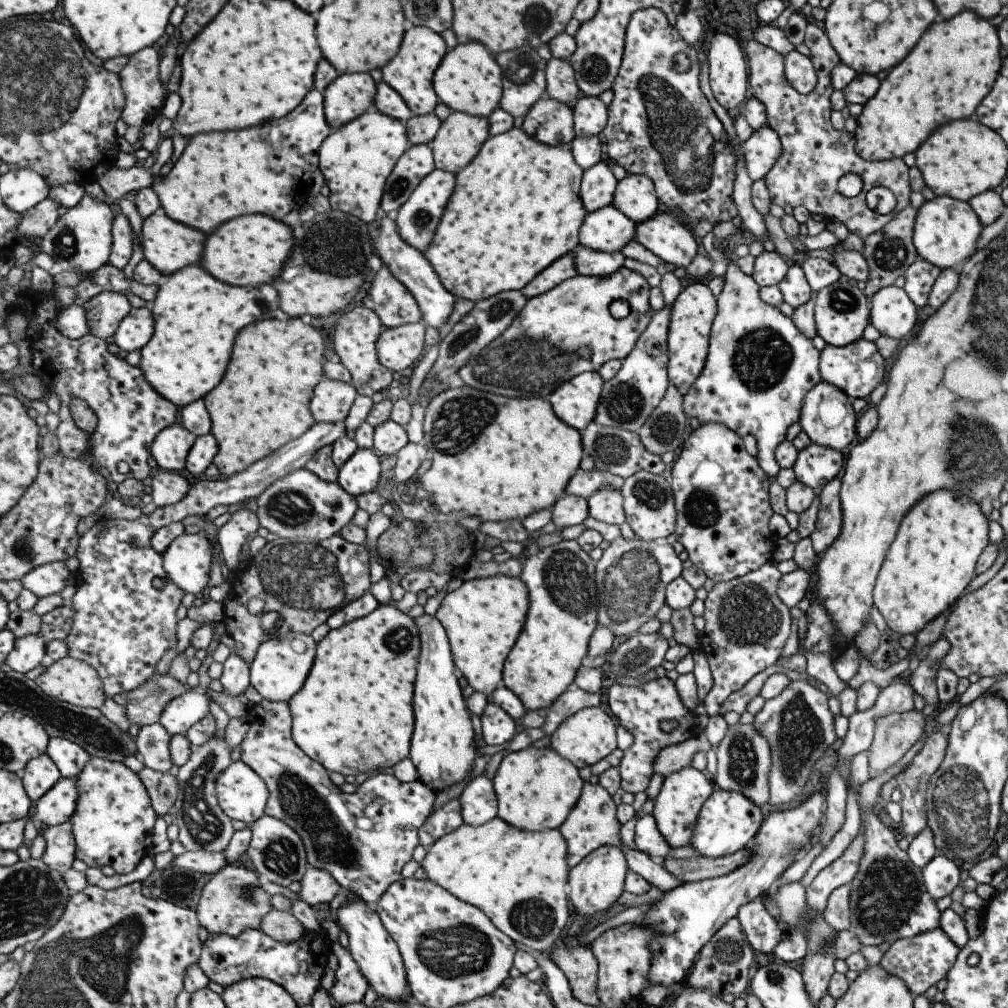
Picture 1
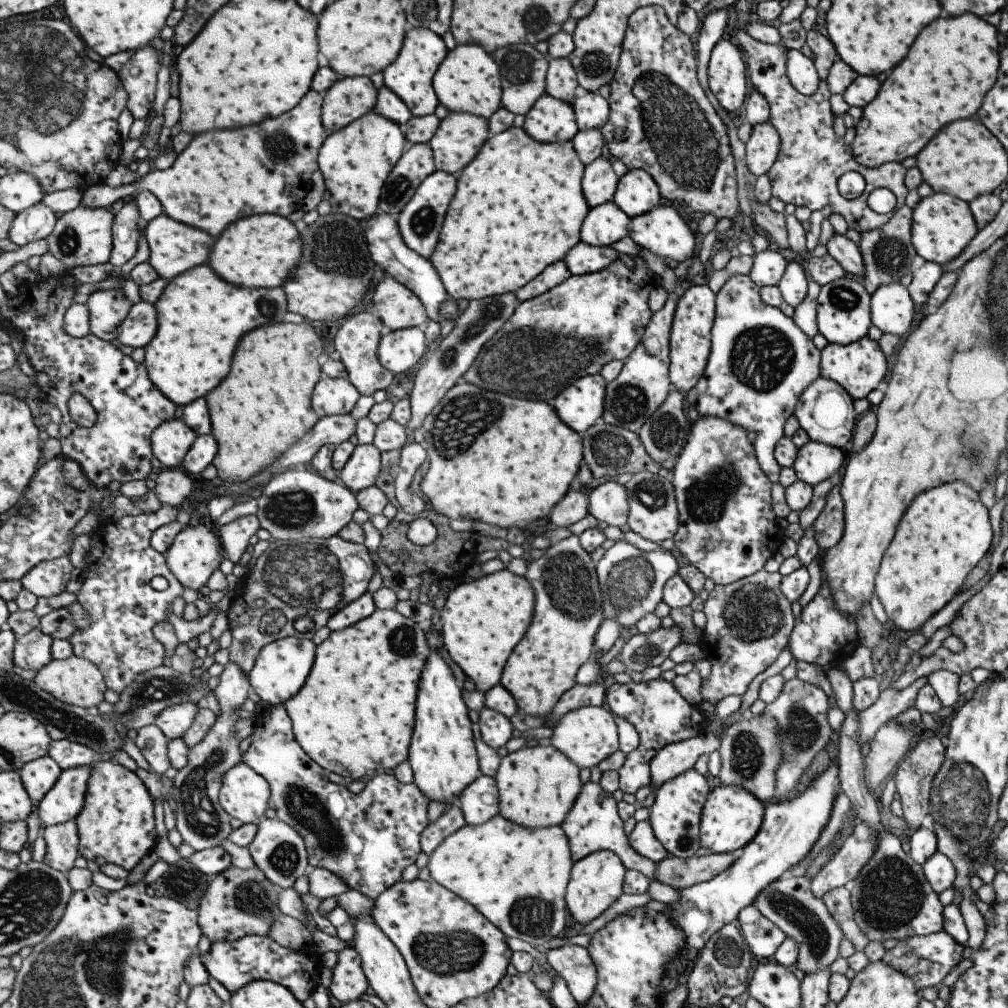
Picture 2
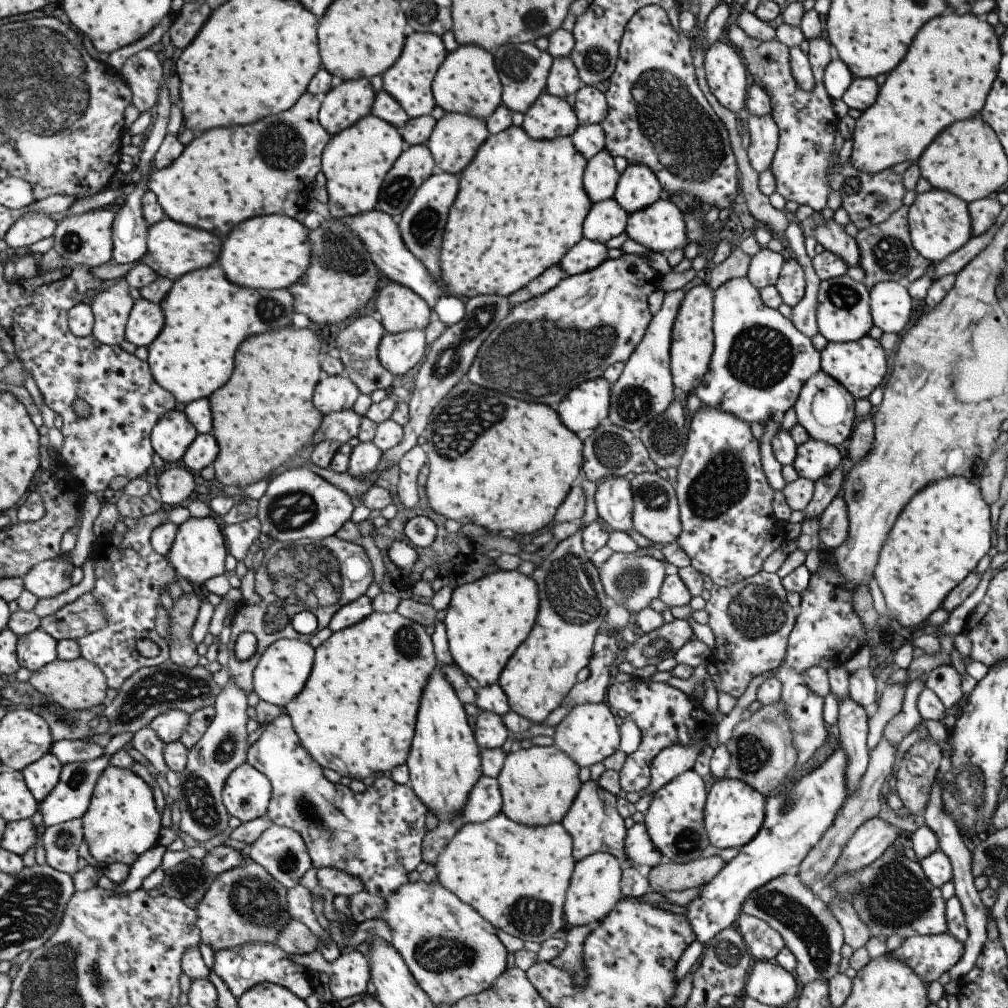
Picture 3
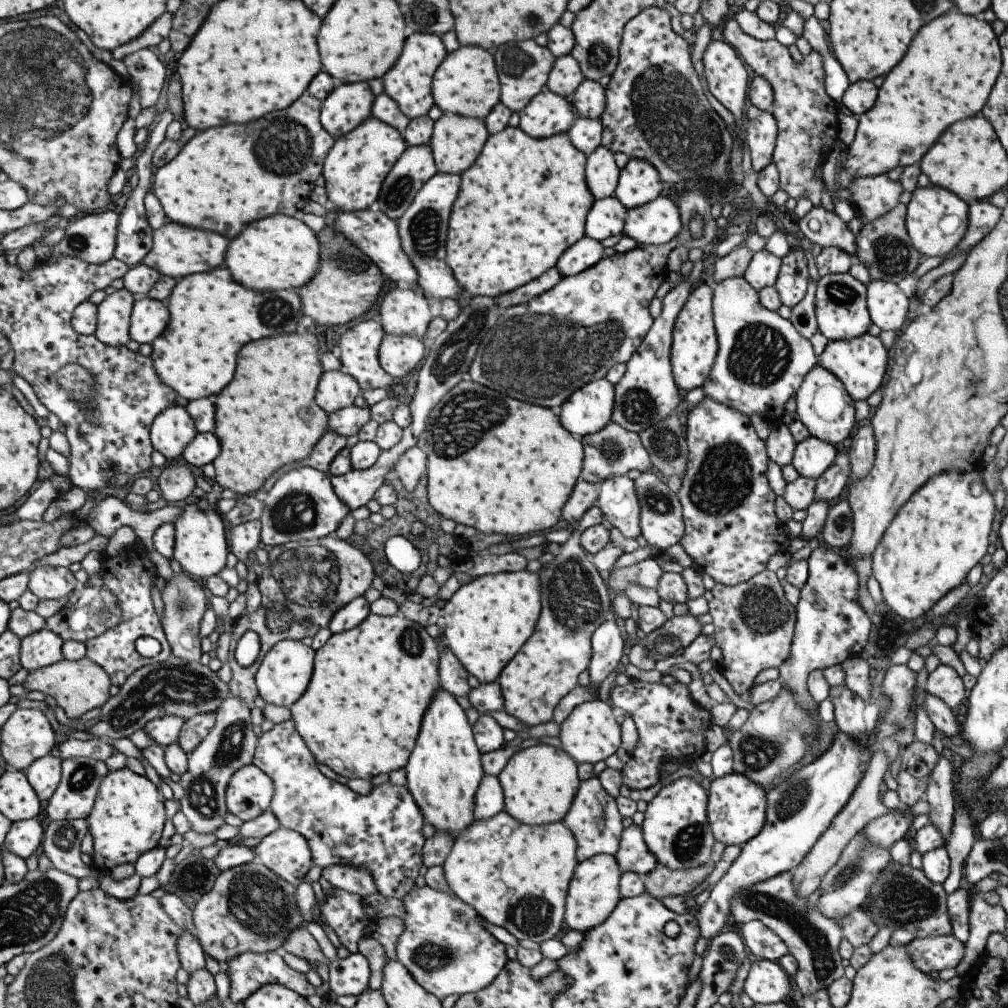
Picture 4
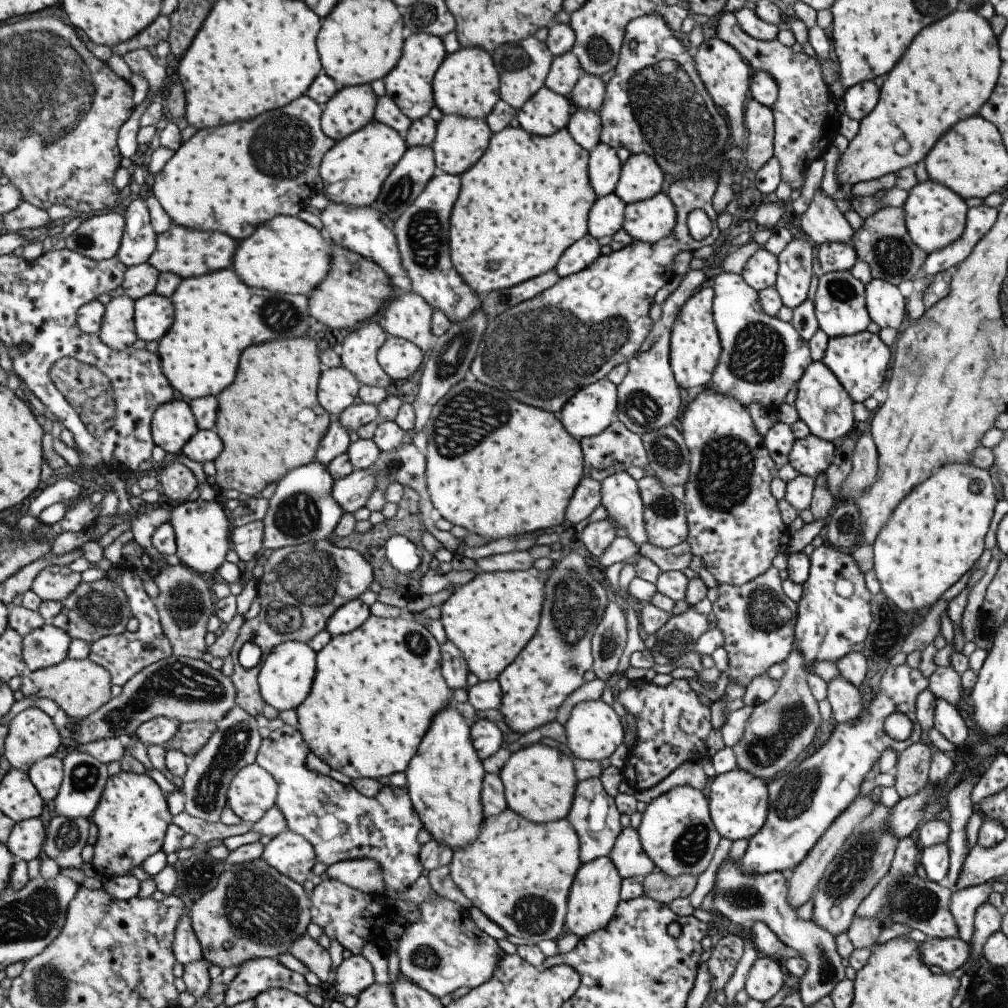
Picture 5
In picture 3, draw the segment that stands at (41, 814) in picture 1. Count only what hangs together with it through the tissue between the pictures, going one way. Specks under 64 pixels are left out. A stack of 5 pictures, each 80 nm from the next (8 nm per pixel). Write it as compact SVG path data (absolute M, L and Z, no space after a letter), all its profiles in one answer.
M123 733L116 737L111 737L111 741L106 746L106 753L98 759L92 761L81 761L78 763L69 763L64 765L62 770L60 784L53 789L53 792L40 803L40 812L46 827L59 823L66 823L75 819L82 819L89 810L92 803L93 793L95 792L98 778L105 772L109 766L109 758L117 750L121 750L127 742L131 741L134 733Z

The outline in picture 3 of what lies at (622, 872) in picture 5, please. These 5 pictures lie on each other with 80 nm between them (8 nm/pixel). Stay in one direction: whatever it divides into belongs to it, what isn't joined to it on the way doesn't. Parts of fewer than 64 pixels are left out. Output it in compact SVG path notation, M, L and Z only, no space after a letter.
M634 823L626 829L624 855L633 866L649 866L649 868L657 866L664 859L649 840L643 823Z

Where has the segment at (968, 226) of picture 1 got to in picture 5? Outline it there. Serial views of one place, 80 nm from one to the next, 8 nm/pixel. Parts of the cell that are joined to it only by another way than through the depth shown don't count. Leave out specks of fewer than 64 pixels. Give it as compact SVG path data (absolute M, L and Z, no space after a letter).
M928 178L923 182L916 182L915 186L907 191L907 198L903 201L902 209L910 240L917 248L929 254L944 249L961 236L968 208L958 194Z

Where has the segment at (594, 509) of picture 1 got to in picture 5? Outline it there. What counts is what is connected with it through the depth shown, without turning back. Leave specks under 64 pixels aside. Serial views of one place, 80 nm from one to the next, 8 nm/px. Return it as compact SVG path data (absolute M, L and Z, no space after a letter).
M623 472L613 473L600 482L600 505L606 508L607 514L616 527L624 528L627 538L631 539L638 547L648 542L643 526L643 503L638 491L636 480Z

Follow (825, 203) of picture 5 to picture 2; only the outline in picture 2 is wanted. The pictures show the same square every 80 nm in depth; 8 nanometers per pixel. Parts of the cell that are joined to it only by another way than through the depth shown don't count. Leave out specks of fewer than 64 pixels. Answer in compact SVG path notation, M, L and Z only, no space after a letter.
M837 233L832 234L825 244L826 252L831 255L831 258L836 260L836 263L849 274L854 274L853 277L861 280L863 274L863 261L857 244L850 241L845 235Z

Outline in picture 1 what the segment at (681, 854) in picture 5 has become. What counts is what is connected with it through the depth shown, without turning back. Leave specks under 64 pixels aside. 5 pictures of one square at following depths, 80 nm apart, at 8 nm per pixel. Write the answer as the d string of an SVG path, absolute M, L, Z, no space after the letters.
M691 765L663 777L659 792L653 800L653 809L650 815L654 818L655 826L669 848L690 846L690 838L699 809L711 793L711 782L705 778L701 771L695 770Z

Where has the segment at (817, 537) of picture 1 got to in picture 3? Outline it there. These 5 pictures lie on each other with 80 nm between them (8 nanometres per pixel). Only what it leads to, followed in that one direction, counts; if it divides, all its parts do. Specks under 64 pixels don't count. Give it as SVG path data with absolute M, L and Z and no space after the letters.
M841 496L833 500L822 510L818 516L818 539L821 547L828 548L832 552L843 544L848 535L848 516L846 504Z

